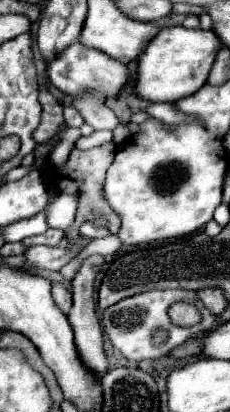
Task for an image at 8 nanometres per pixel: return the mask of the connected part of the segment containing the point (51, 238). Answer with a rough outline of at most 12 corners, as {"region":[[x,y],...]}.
{"region":[[49,228],[45,234],[25,238],[25,246],[57,246],[65,232]]}

